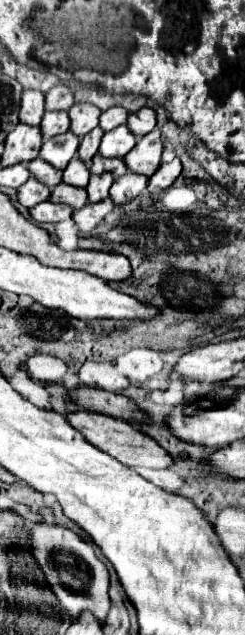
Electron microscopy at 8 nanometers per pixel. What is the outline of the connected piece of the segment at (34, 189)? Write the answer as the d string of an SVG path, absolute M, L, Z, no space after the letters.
M30 178L24 186L18 188L18 200L26 208L34 208L40 202L46 202L50 198L50 188L38 182L36 178Z

